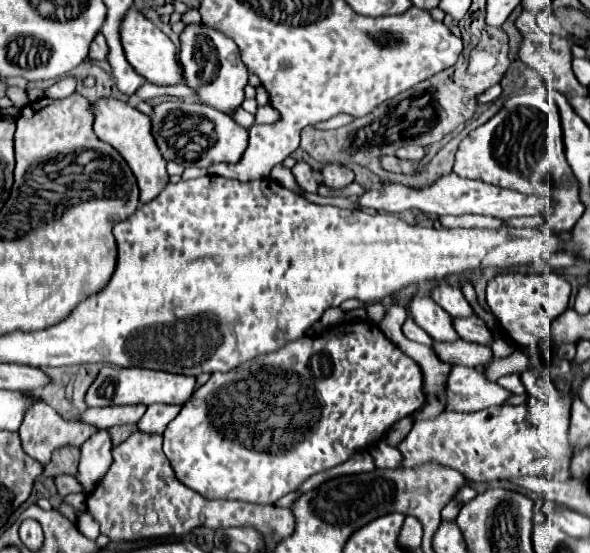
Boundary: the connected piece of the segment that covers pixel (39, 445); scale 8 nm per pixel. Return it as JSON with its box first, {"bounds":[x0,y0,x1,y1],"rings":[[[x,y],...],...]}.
{"bounds":[20,398,96,464],"rings":[[[36,398],[30,404],[30,408],[24,412],[24,420],[22,420],[22,426],[20,426],[20,440],[22,440],[24,452],[28,452],[32,458],[36,458],[42,464],[48,464],[50,462],[50,454],[56,448],[64,448],[64,446],[80,448],[92,436],[94,430],[96,430],[94,426],[64,420],[62,416],[58,416],[58,412],[52,406],[48,406],[46,402]]]}

